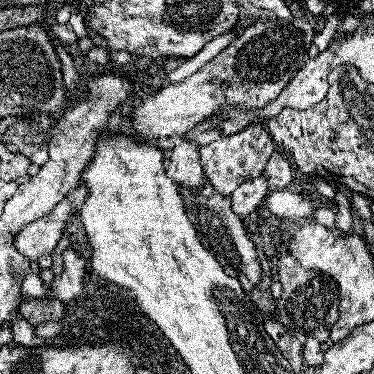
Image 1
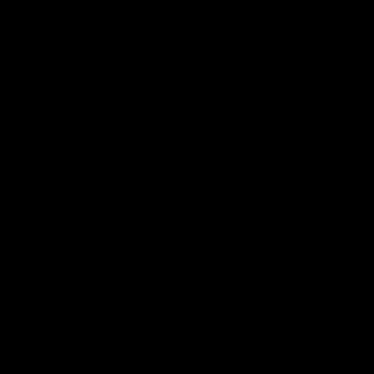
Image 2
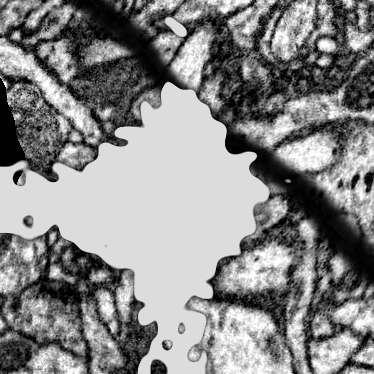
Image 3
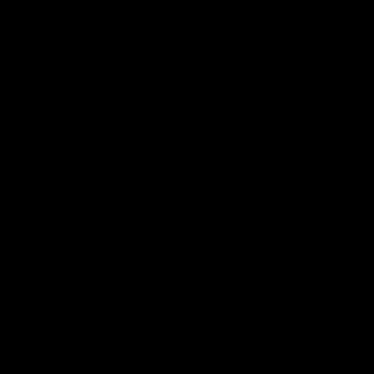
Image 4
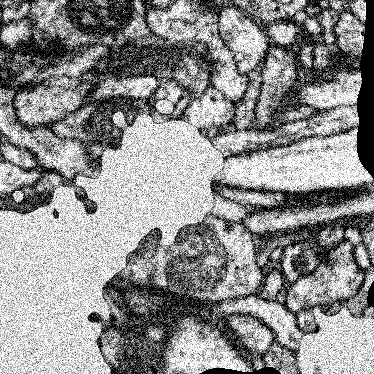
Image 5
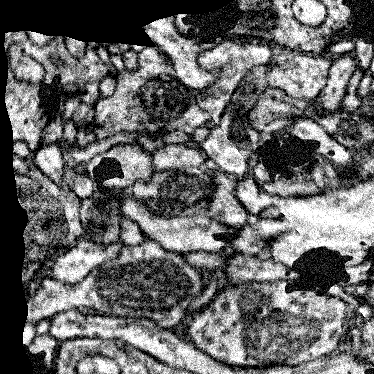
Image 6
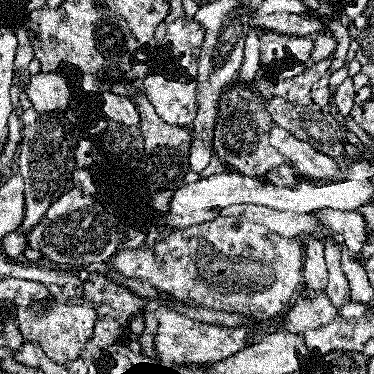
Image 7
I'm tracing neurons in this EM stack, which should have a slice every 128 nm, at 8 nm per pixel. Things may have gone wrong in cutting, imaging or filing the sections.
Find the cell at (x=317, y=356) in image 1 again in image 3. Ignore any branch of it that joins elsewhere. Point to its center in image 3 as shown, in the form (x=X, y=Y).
(x=319, y=327)

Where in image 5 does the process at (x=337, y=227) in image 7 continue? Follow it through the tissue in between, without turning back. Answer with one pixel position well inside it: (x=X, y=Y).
(x=257, y=199)

